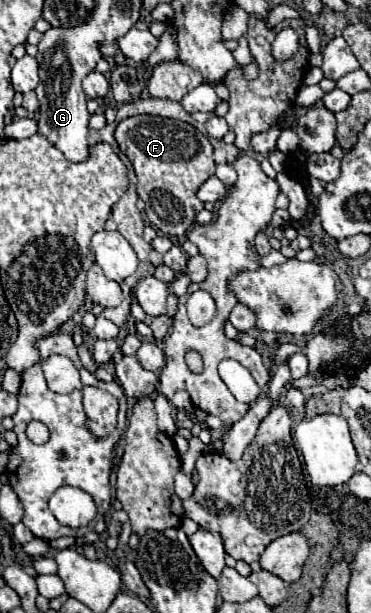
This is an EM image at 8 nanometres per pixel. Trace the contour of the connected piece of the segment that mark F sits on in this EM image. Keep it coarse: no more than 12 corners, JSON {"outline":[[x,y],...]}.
{"outline":[[160,116],[118,122],[148,220],[172,238],[204,208],[212,144]]}

